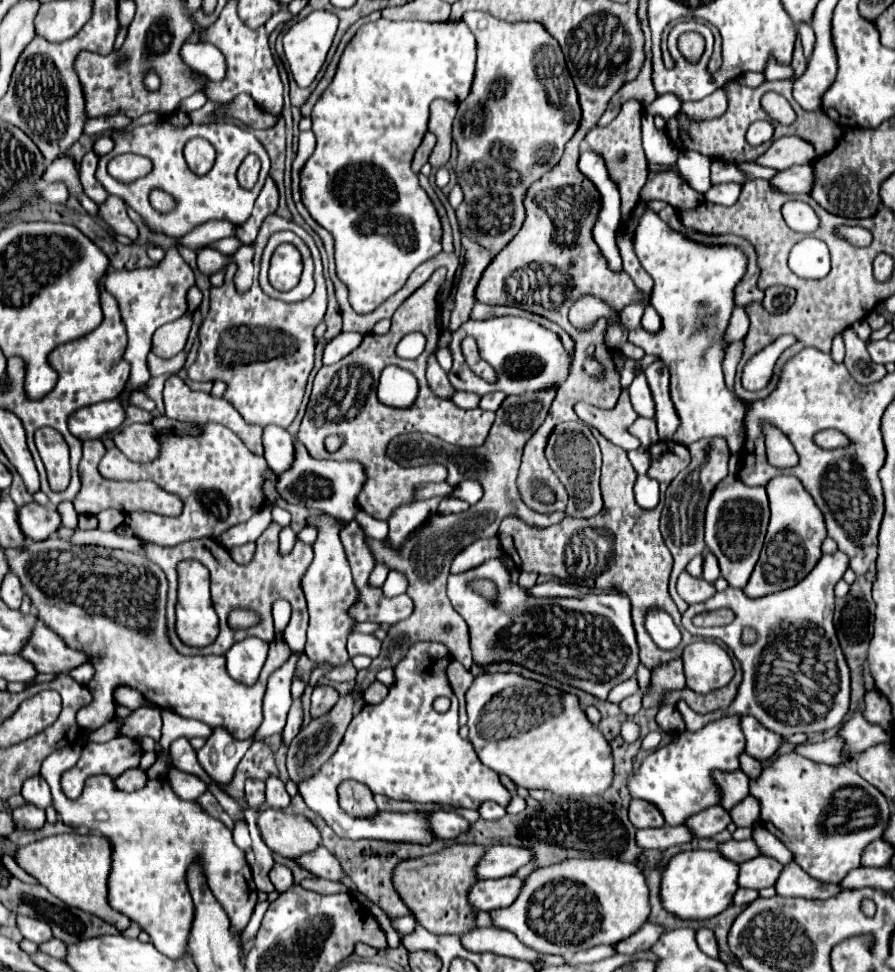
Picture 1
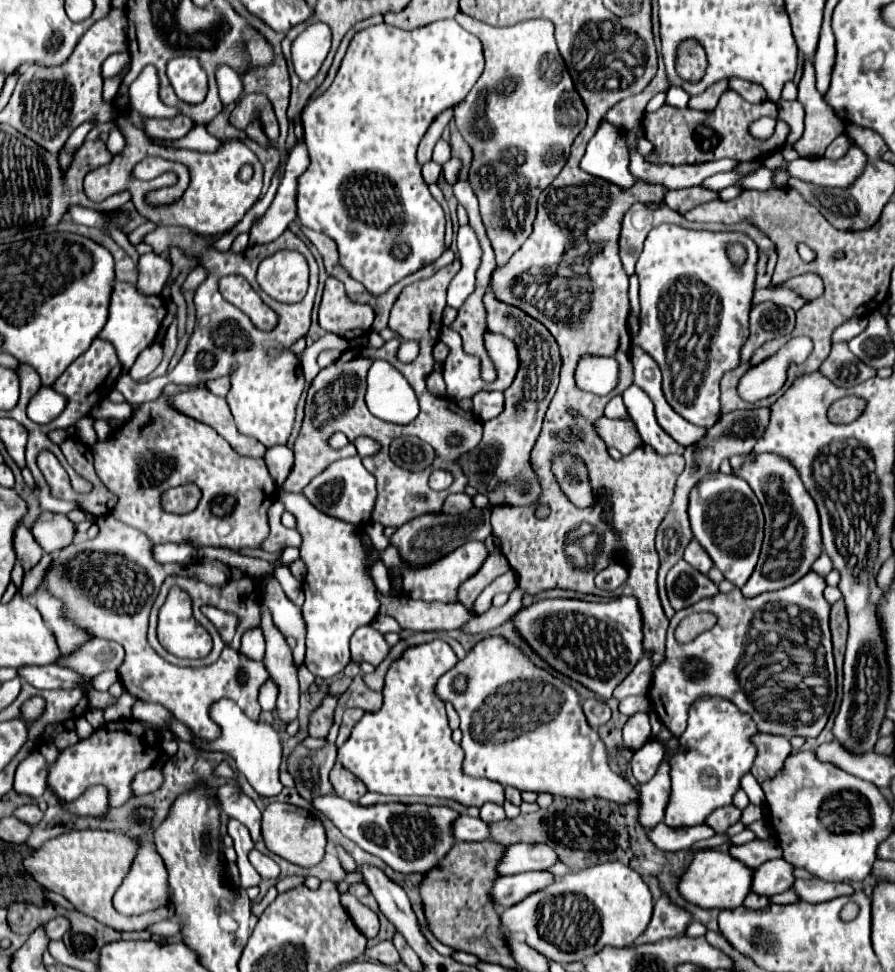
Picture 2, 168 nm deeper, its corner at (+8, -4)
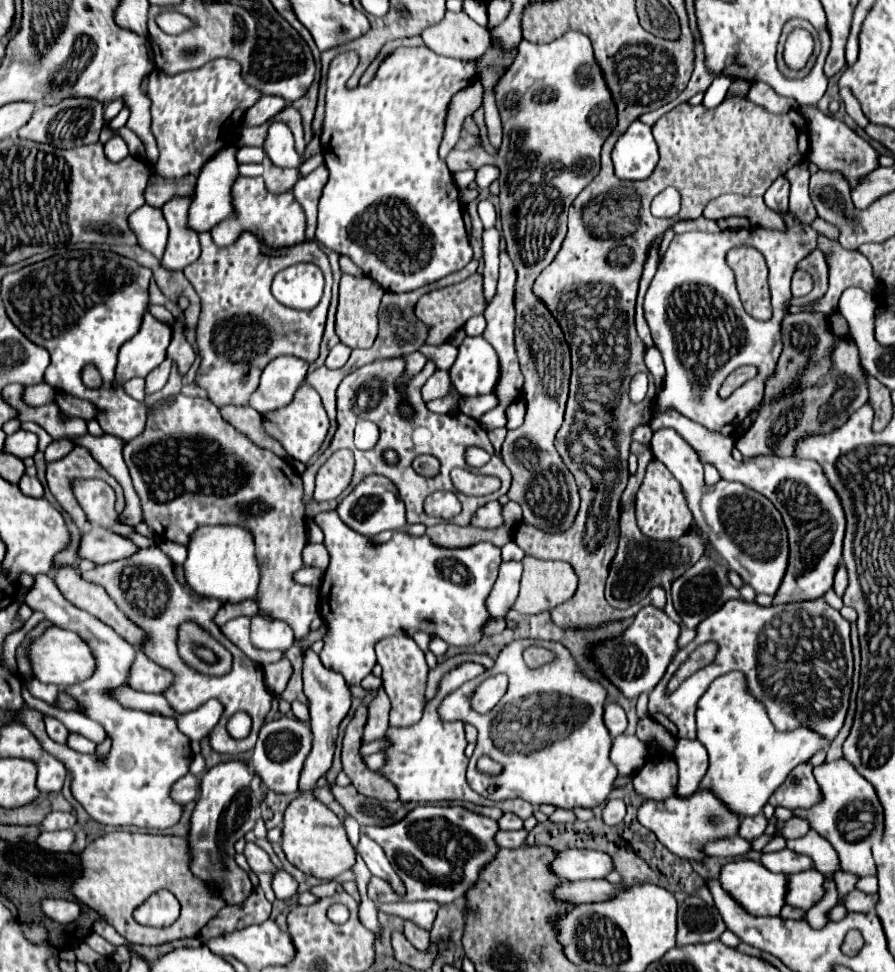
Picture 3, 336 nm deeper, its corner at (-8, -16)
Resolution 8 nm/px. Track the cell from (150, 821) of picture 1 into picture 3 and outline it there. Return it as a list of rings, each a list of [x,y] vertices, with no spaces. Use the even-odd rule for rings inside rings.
[[[160,890],[136,908],[134,918],[144,926],[170,926],[178,918],[178,914],[178,900],[168,890]]]

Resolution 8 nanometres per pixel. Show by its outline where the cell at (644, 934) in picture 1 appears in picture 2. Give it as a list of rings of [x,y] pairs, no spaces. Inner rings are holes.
[[[660,896],[654,904],[654,914],[648,928],[634,940],[634,946],[660,942],[662,938],[682,936],[688,922],[690,922],[690,914],[686,910],[670,904],[668,896]]]

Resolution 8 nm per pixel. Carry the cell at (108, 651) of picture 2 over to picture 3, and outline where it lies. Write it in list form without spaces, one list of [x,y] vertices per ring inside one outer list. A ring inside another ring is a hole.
[[[140,652],[136,656],[136,664],[132,666],[132,672],[130,672],[128,682],[130,682],[130,688],[134,688],[134,690],[154,692],[152,686],[156,686],[156,692],[162,694],[162,692],[166,692],[172,686],[174,672],[168,670],[168,668],[158,666],[144,652]]]

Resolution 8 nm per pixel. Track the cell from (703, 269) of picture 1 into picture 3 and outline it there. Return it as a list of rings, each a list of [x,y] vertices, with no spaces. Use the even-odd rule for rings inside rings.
[[[796,224],[786,230],[742,228],[722,232],[676,234],[664,252],[658,272],[650,282],[644,300],[644,314],[654,346],[662,352],[666,376],[658,394],[658,408],[676,410],[710,432],[734,434],[742,420],[762,402],[764,384],[774,374],[782,352],[782,320],[788,314],[790,278],[802,258],[818,246],[818,232],[810,224]],[[734,246],[756,248],[768,266],[772,292],[772,320],[760,322],[746,314],[734,284],[734,272],[726,264],[726,252]],[[744,364],[754,364],[758,376],[742,384],[730,398],[722,400],[718,390],[726,376]]]

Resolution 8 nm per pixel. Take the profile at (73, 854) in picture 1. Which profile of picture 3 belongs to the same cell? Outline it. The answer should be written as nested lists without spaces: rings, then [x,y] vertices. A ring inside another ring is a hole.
[[[110,832],[102,838],[96,838],[94,842],[90,842],[86,846],[86,850],[80,854],[82,858],[82,874],[74,880],[72,892],[74,896],[84,902],[86,906],[90,906],[92,910],[96,910],[106,922],[110,922],[126,940],[130,940],[132,944],[166,944],[178,938],[194,938],[200,934],[200,930],[208,924],[208,920],[212,920],[226,904],[220,898],[220,894],[204,880],[200,880],[198,876],[194,876],[190,872],[190,850],[188,850],[188,840],[180,838],[180,836],[154,836],[154,834],[138,834],[138,832]],[[158,890],[170,890],[174,892],[174,896],[178,898],[182,912],[180,918],[168,926],[168,928],[152,928],[152,926],[140,926],[132,912],[154,892]]]

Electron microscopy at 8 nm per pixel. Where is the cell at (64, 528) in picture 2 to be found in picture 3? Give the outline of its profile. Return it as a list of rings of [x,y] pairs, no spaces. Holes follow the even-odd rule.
[[[92,526],[88,532],[84,532],[80,544],[80,556],[96,564],[108,564],[122,558],[130,558],[138,550],[140,548],[130,538],[124,538],[100,526]]]

